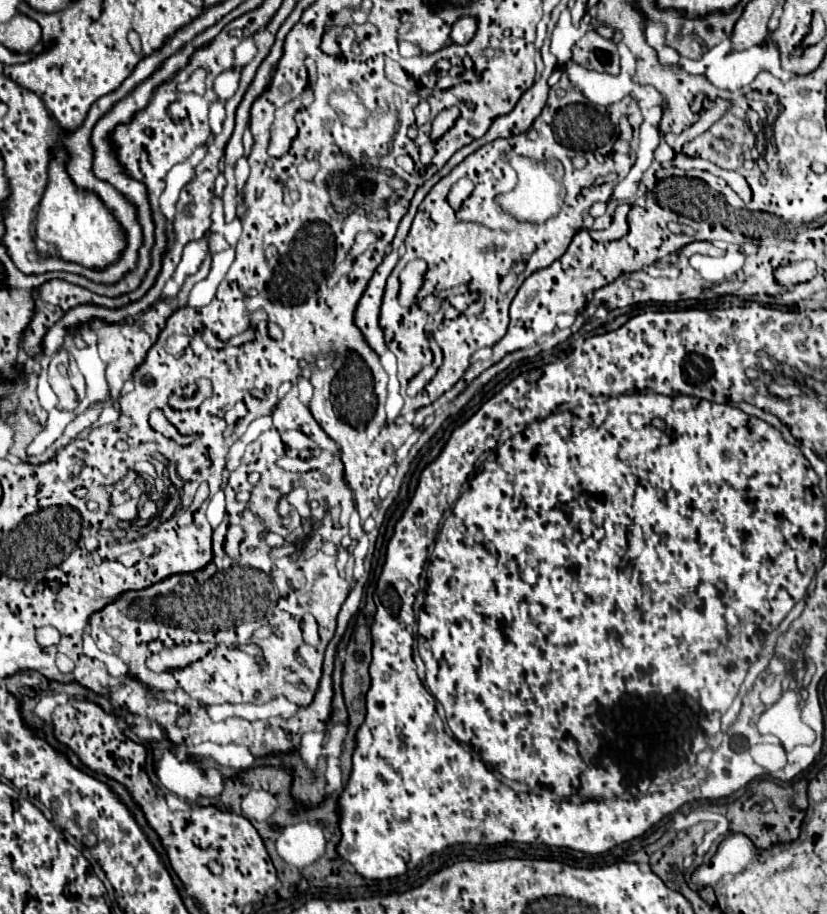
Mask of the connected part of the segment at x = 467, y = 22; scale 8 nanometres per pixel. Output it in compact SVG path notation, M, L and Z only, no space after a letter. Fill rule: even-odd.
M460 17L454 27L452 27L452 33L450 33L450 39L454 43L468 43L474 35L476 35L476 29L478 29L478 23L474 17Z

